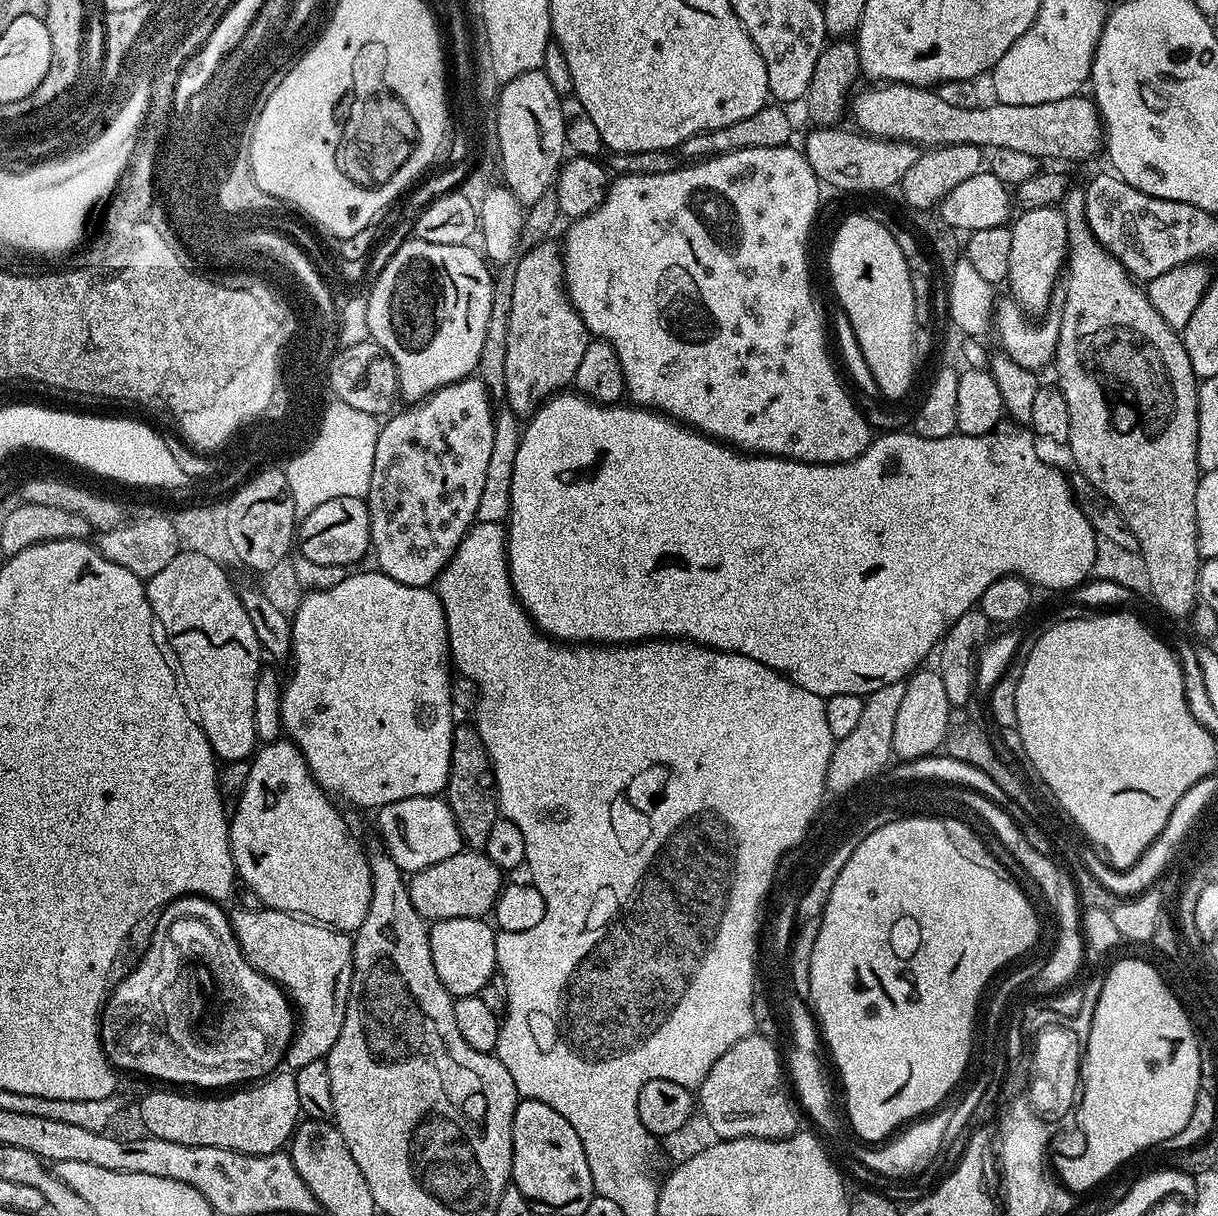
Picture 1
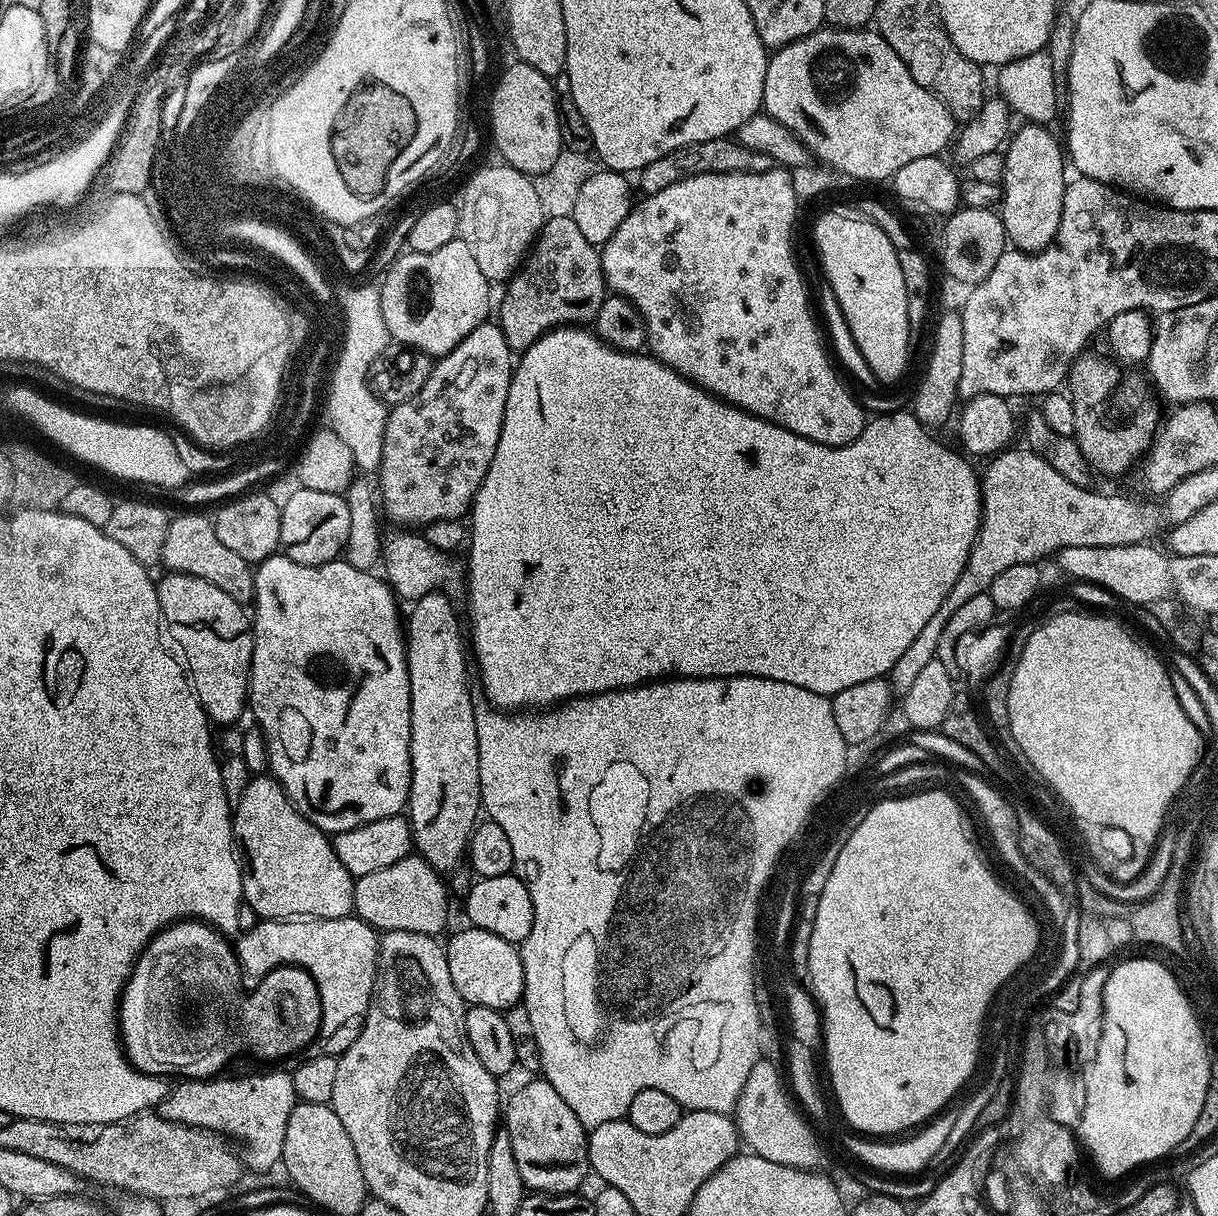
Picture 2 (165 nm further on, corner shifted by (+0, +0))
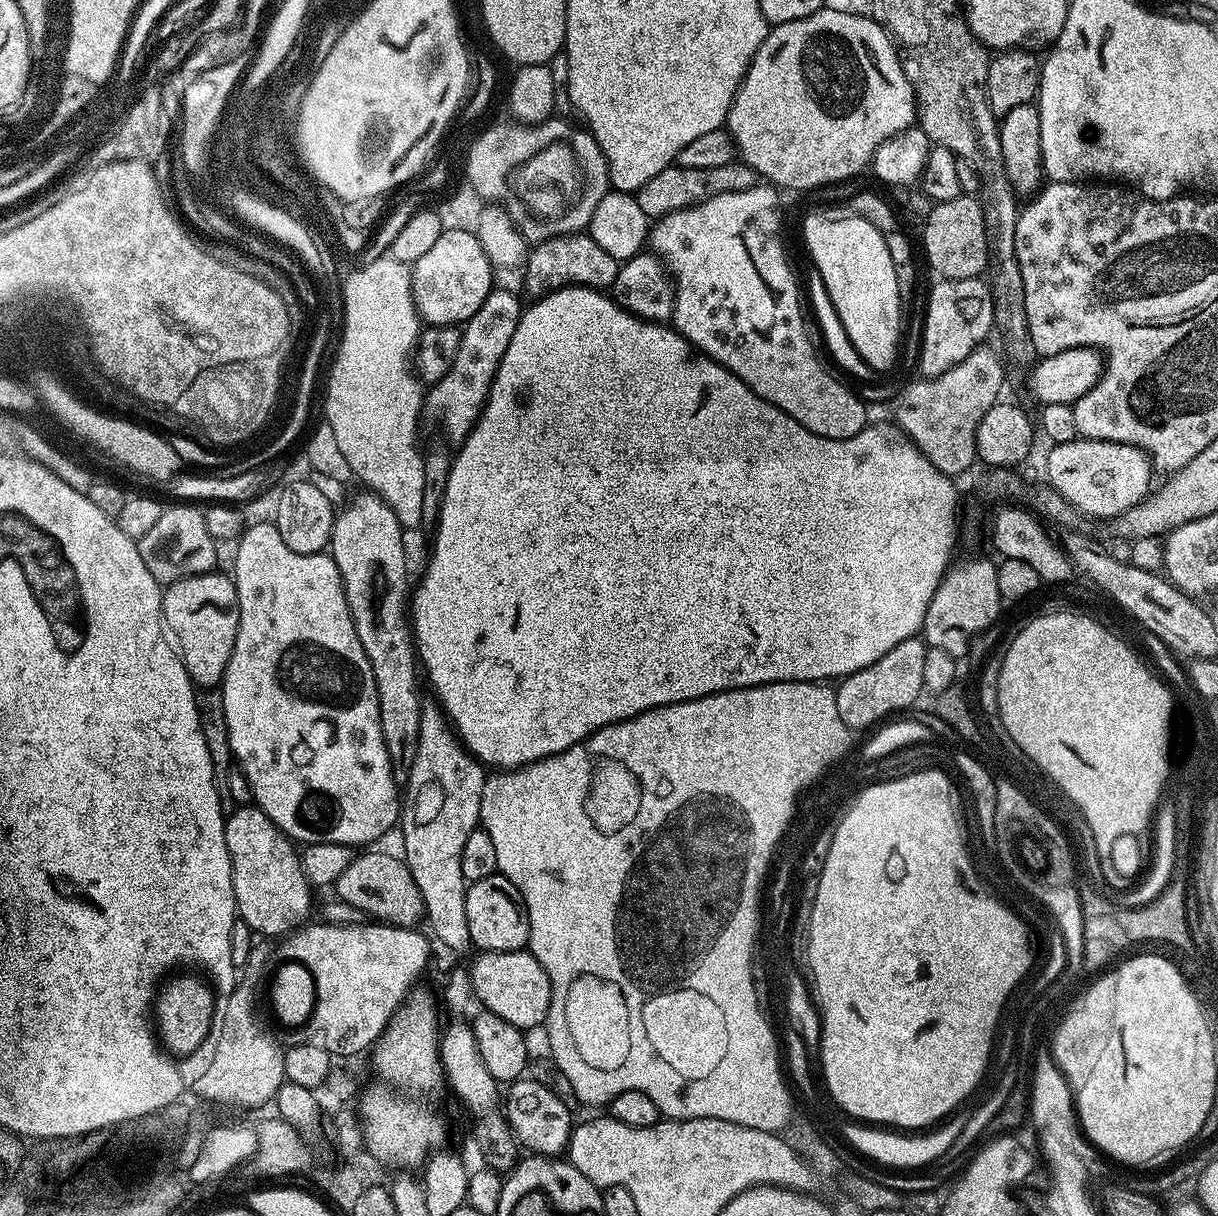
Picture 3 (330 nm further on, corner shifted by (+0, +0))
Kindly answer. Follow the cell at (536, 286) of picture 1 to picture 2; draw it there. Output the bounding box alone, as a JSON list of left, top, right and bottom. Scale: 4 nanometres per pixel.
[498,216,606,354]

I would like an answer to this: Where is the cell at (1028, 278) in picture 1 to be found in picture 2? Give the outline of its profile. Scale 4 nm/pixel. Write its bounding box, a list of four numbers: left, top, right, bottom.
[998,122,1066,252]

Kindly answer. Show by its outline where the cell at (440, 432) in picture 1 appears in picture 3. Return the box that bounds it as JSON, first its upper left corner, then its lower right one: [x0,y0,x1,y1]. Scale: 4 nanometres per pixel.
[427,287,522,442]

